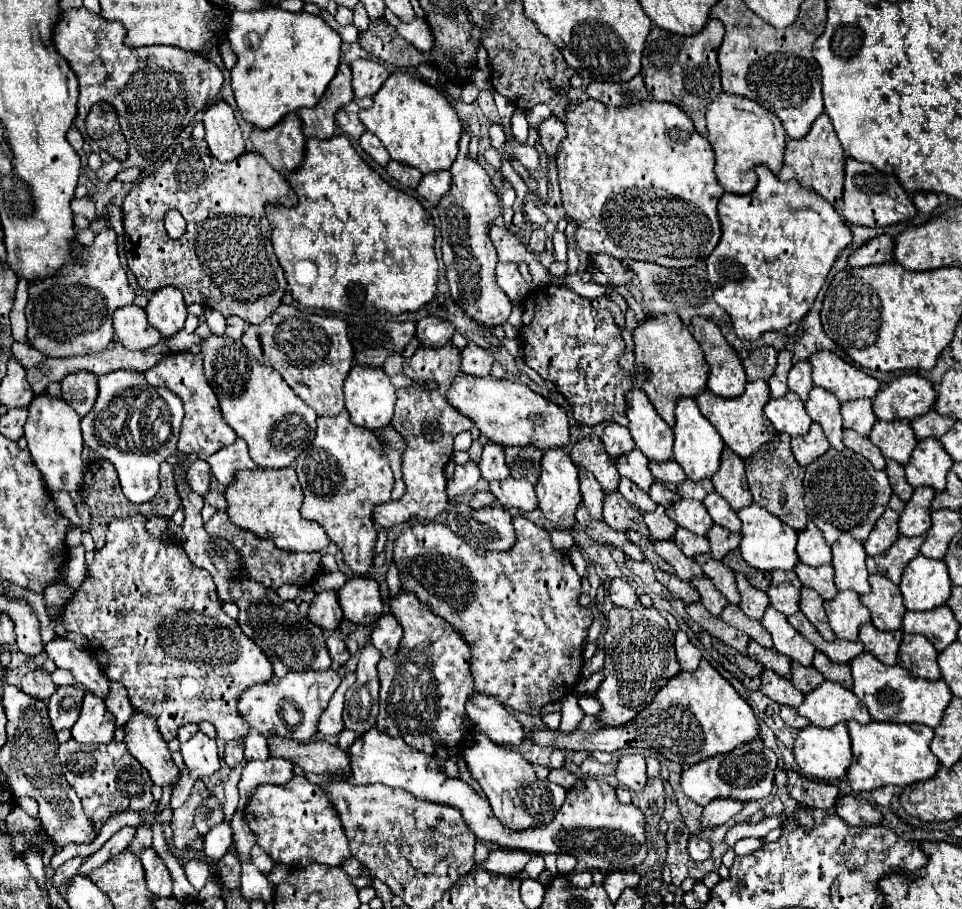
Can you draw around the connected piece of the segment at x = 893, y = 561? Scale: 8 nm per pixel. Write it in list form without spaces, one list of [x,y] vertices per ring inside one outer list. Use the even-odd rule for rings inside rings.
[[[899,536],[895,544],[881,556],[869,556],[867,558],[867,570],[869,574],[881,574],[887,576],[893,584],[899,584],[903,568],[909,560],[913,560],[919,554],[919,546],[923,544],[923,536],[905,538]]]

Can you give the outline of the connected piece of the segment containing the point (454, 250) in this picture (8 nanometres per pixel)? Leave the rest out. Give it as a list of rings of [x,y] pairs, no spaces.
[[[463,132],[459,142],[459,154],[450,169],[451,174],[459,176],[459,179],[453,179],[451,190],[437,204],[443,238],[441,250],[453,302],[477,324],[485,328],[495,328],[505,324],[513,310],[509,296],[495,284],[497,252],[489,238],[491,222],[495,222],[501,216],[503,208],[493,180],[489,178],[485,168],[469,155],[469,141],[469,135]]]

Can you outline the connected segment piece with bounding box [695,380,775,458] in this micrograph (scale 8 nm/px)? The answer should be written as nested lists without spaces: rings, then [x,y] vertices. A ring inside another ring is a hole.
[[[763,380],[749,382],[745,386],[745,392],[737,398],[721,398],[721,396],[711,394],[709,390],[705,390],[705,392],[695,396],[695,402],[699,404],[701,414],[717,428],[725,446],[731,448],[741,458],[751,456],[753,452],[759,450],[759,446],[767,444],[775,436],[773,424],[763,414],[763,406],[769,402],[769,386]]]

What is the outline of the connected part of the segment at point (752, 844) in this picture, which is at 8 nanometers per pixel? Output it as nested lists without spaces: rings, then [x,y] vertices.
[[[743,838],[743,840],[739,840],[733,846],[733,850],[735,850],[737,856],[747,856],[747,854],[759,850],[759,848],[763,848],[763,840],[761,838]]]

